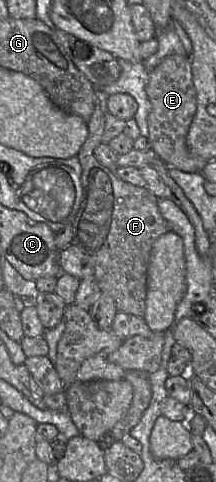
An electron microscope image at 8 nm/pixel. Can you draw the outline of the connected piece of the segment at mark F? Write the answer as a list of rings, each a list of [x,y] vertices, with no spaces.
[[[95,90],[94,111],[87,122],[88,136],[76,156],[82,167],[82,202],[73,222],[73,243],[79,245],[88,254],[101,291],[114,299],[117,310],[143,318],[146,310],[147,269],[150,252],[154,242],[163,234],[171,231],[171,227],[162,217],[157,206],[157,198],[151,191],[123,181],[94,156],[94,150],[102,143],[105,128],[104,115],[108,112],[108,98],[109,95],[104,91]]]

